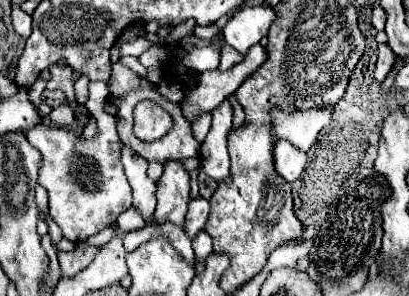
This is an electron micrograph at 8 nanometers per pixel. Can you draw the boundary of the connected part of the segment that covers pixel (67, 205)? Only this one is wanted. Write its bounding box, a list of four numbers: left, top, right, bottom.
[27,81,131,243]

